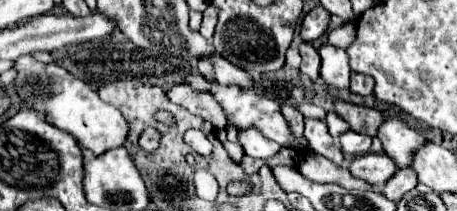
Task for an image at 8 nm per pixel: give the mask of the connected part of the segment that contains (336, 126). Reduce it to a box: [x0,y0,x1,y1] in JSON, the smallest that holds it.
[326,112,350,140]

